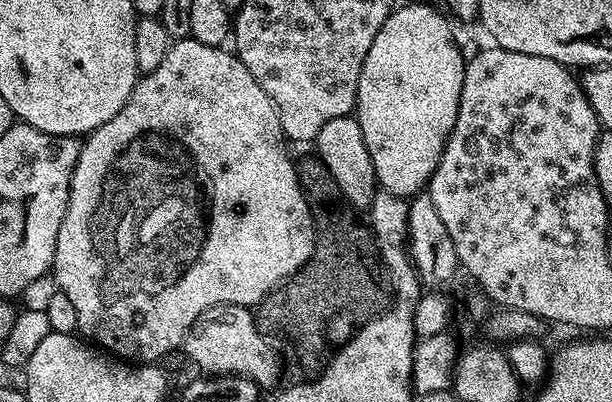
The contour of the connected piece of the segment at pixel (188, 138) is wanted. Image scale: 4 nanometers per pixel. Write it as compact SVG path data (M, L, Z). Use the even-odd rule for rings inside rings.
M190 37L172 42L165 61L161 61L161 65L155 71L148 71L140 78L134 93L131 94L131 100L120 109L117 117L113 117L86 136L80 148L79 161L71 178L67 216L63 218L59 230L53 268L59 290L65 293L65 297L69 297L69 301L73 301L73 309L77 309L79 331L88 340L98 344L102 350L124 361L155 365L163 361L159 359L165 358L170 351L177 350L182 345L183 338L185 343L196 324L217 304L231 303L237 309L258 308L268 295L278 291L288 280L298 275L315 254L317 228L313 208L307 202L307 193L301 182L296 160L287 156L287 147L289 148L289 143L284 136L275 102L269 97L269 93L265 93L265 89L261 89L261 85L257 85L257 77L249 73L249 69L239 60L238 54L227 49L215 53L215 48L209 51L209 45L207 49L201 49L201 45L195 45L195 39ZM183 65L213 67L207 71L219 71L221 79L227 79L227 85L203 85L203 95L187 95L187 83L177 79L181 77L179 71Z

